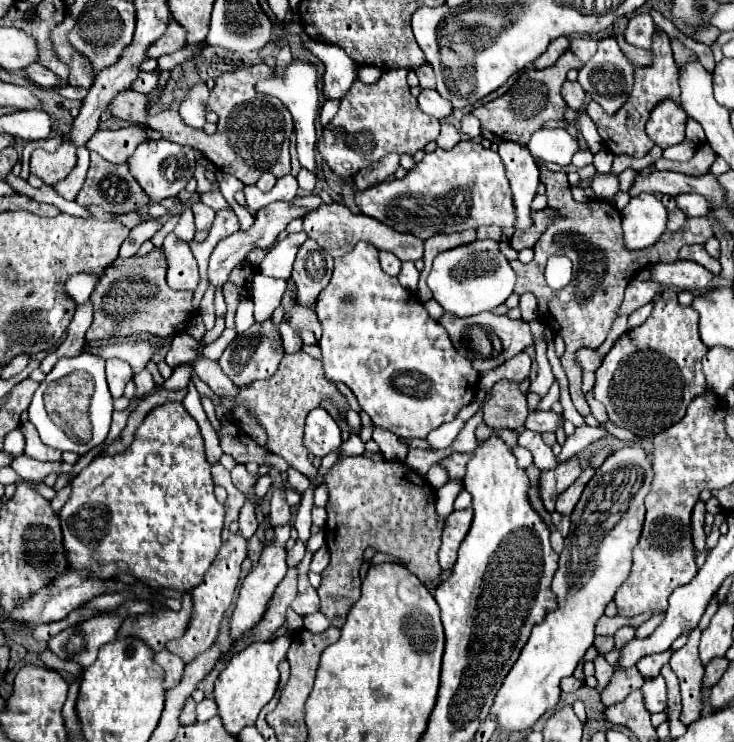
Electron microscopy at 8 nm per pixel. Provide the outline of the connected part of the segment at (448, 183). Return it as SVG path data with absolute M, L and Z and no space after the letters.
M462 140L452 150L436 148L434 152L426 154L402 180L386 180L382 184L376 184L364 192L356 194L356 202L360 204L362 214L380 220L382 224L398 230L414 234L422 240L440 234L440 232L460 232L466 228L478 228L478 226L500 226L510 228L514 220L514 208L512 208L512 194L506 178L506 168L500 162L498 152L486 150L482 144L474 140Z

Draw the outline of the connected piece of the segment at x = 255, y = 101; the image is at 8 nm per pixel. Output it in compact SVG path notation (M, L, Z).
M256 64L256 66L242 66L234 72L224 72L216 78L216 86L212 88L212 110L220 116L218 130L208 136L202 129L195 129L182 122L178 110L164 110L156 116L146 114L142 108L142 94L128 90L122 92L116 100L112 100L112 114L128 120L132 124L144 124L162 134L162 140L170 140L184 146L196 146L216 168L226 174L236 176L240 182L256 184L262 172L272 172L274 176L290 174L290 156L288 144L292 134L292 116L288 108L280 100L272 100L270 96L260 96L254 90L254 84L270 76L270 66Z

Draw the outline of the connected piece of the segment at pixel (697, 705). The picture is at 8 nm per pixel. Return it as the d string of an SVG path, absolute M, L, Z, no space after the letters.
M692 630L686 646L676 650L670 658L670 666L680 680L680 694L682 694L682 716L680 716L680 720L686 726L692 724L694 720L698 720L700 710L702 710L700 680L702 680L704 668L696 658L700 634L702 634L702 630Z

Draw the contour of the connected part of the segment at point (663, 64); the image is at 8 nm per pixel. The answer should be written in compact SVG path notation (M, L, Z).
M658 30L654 32L652 36L652 62L648 66L638 66L638 64L632 64L634 66L634 90L632 94L628 96L626 104L616 112L616 114L608 114L605 112L600 104L596 104L594 100L586 106L586 112L588 116L596 122L598 126L598 132L602 136L602 142L604 142L604 148L608 148L612 154L626 154L626 156L632 156L632 158L644 158L654 142L644 132L644 124L650 116L650 110L664 98L672 98L672 100L680 100L680 86L678 86L678 66L674 62L674 56L672 56L672 48L670 48L670 38L666 32Z

